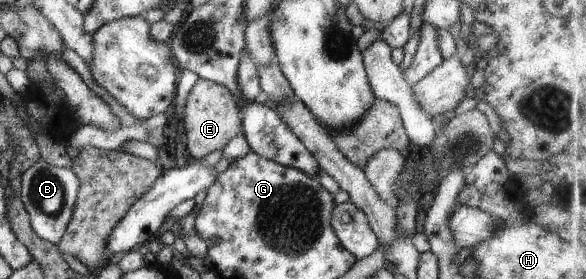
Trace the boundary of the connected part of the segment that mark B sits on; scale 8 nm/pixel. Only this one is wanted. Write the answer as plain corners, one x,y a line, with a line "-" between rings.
42,158
24,171
21,176
20,198
30,215
31,227
42,240
56,245
64,236
73,213
79,186
78,177
72,169
55,167

